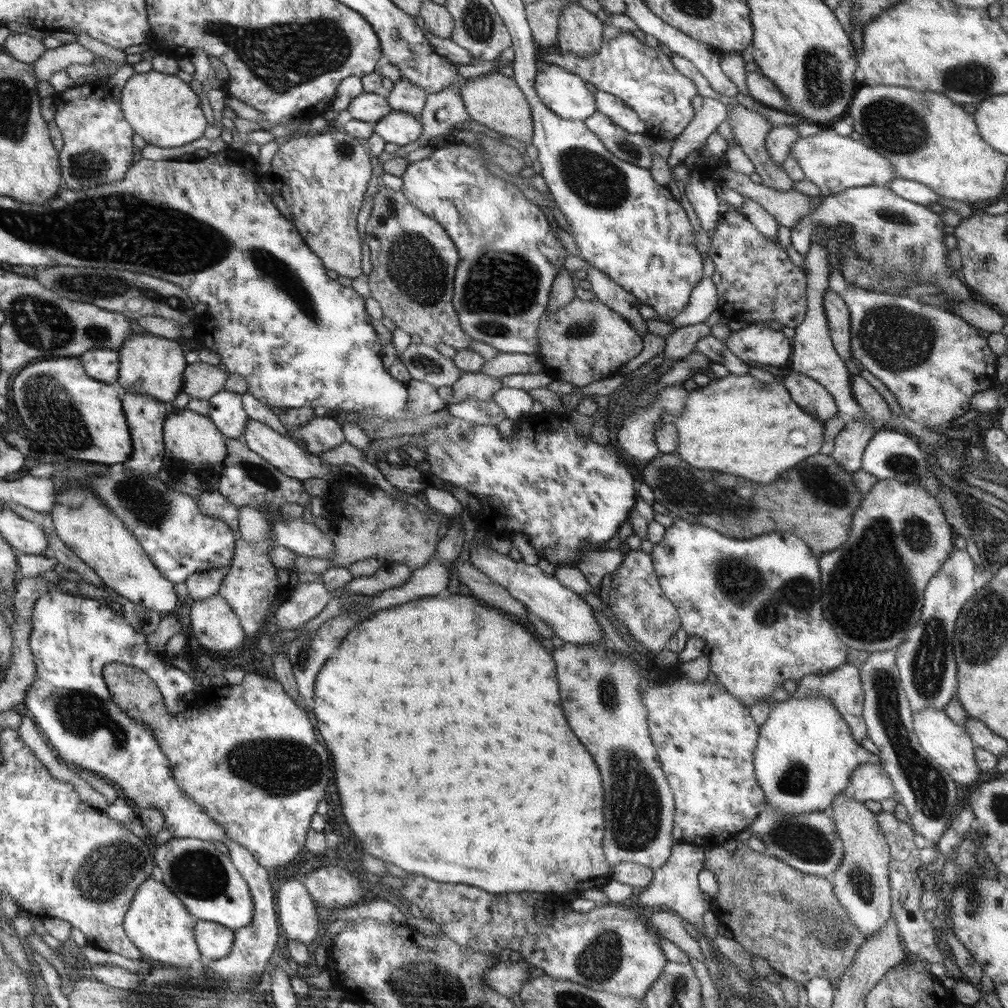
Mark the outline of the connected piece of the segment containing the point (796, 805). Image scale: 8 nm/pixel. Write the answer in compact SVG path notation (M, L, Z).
M794 698L776 702L768 719L760 727L758 746L755 751L755 772L760 787L766 793L767 807L781 814L826 811L835 802L836 795L844 792L850 784L851 775L865 763L873 763L872 752L864 750L853 737L851 726L844 721L831 698Z

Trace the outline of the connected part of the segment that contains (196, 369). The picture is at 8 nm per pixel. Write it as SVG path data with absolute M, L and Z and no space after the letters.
M204 362L190 363L183 373L183 390L191 399L208 400L225 390L227 376L228 372L216 365Z

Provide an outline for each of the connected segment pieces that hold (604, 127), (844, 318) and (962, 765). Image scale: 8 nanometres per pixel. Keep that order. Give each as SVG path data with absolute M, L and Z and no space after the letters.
M597 110L594 115L584 120L584 124L603 140L608 151L622 160L630 161L640 168L650 168L652 158L644 144L644 134L632 134L616 124L611 117Z
M828 288L824 294L829 334L836 353L844 360L852 360L849 310L844 298Z
M927 709L913 714L914 729L923 750L948 772L957 784L974 784L980 778L975 758L975 745L967 732L956 725L944 710Z

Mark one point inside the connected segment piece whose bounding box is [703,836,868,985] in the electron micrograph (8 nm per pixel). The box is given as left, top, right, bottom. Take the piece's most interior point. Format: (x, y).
(794, 920)

